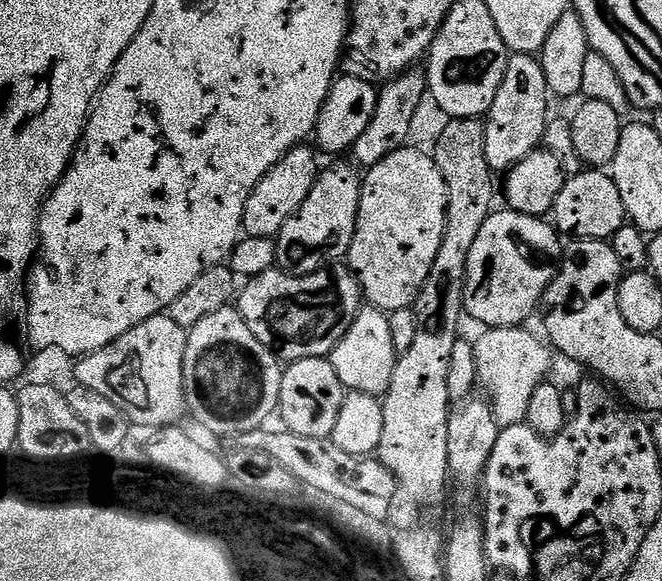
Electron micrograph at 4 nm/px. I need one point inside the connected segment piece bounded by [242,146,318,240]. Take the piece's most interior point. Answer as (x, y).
(283, 189)

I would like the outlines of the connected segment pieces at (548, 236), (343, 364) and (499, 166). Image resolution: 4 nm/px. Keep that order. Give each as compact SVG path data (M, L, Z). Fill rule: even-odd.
M494 210L486 218L486 222L482 222L482 230L478 230L478 236L474 238L474 244L470 246L470 252L466 258L466 268L464 274L464 312L472 315L478 323L484 324L485 329L490 328L519 328L532 316L532 311L541 307L544 299L544 292L552 284L552 280L556 277L558 265L562 259L562 237L555 227L547 219L539 216L531 216L530 214L522 214L521 212L513 212L511 210Z
M361 307L350 330L346 330L338 346L330 353L334 371L348 392L361 392L383 397L388 391L390 378L394 378L394 366L398 359L398 354L394 350L394 338L390 334L388 318L389 313L383 312L381 308Z
M513 53L508 59L506 74L495 95L494 105L484 120L487 164L494 172L507 171L541 147L550 120L547 110L549 99L546 76L539 59L532 54Z

